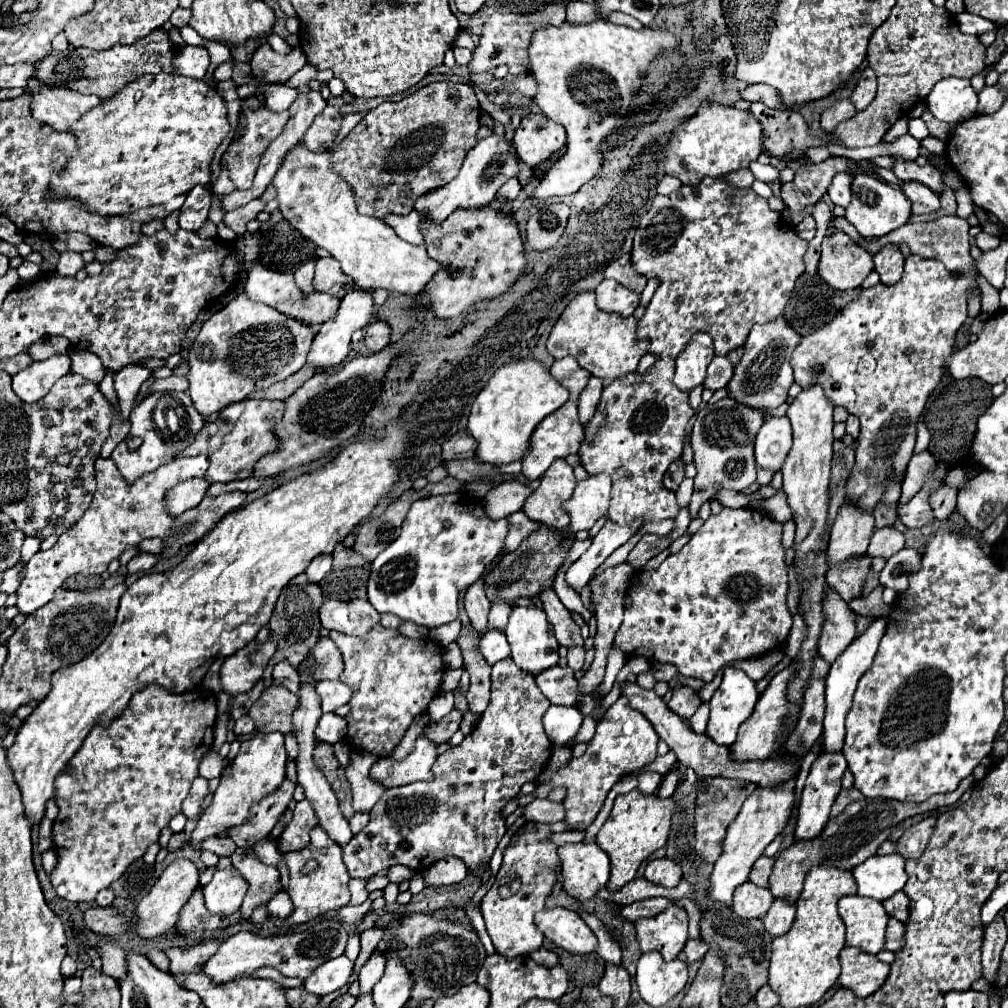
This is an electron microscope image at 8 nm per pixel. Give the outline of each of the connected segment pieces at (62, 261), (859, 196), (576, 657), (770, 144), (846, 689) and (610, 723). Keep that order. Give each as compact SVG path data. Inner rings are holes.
M65 252L61 254L59 258L59 264L57 264L57 274L61 276L75 276L79 268L83 268L83 258L81 254L75 254L75 252Z
M855 174L853 182L851 182L851 204L847 206L847 214L845 218L857 228L857 232L863 238L879 238L889 234L891 230L907 224L907 218L911 214L911 204L909 200L903 196L901 190L893 188L891 184L871 176L871 174Z
M569 648L569 654L567 654L567 660L569 660L569 666L579 672L583 670L583 660L585 660L585 648Z
M761 102L751 104L749 110L763 128L763 150L771 156L785 158L793 150L821 144L807 132L807 124L797 110L771 110Z
M873 618L871 624L867 626L867 632L863 632L861 636L857 636L847 648L845 652L831 664L829 676L827 676L827 690L825 690L825 734L823 734L823 750L841 750L843 746L843 738L845 738L845 714L851 708L851 700L853 700L853 692L857 688L859 678L865 674L865 670L871 666L873 656L877 652L879 640L885 634L885 626L887 620L885 618Z
M621 696L599 720L595 736L587 744L585 754L569 762L561 770L557 770L549 780L543 782L543 784L549 784L553 790L561 786L567 788L567 794L563 800L563 808L565 808L563 822L571 830L585 830L603 808L603 802L611 786L619 782L623 776L635 774L637 770L641 770L643 766L651 764L657 758L657 742L659 742L659 736L653 730L651 722L637 710L631 710L627 706L627 698Z

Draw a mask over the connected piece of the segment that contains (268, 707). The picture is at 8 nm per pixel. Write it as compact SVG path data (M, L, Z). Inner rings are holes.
M279 682L267 686L259 700L249 708L249 716L259 732L293 732L291 714L297 706L297 694L291 694Z

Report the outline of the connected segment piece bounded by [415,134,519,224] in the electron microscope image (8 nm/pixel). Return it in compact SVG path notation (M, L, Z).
M491 134L483 140L479 140L475 144L475 148L471 148L471 152L467 152L465 162L459 170L459 176L453 178L449 184L445 184L443 188L433 190L431 194L425 194L421 198L417 198L415 202L415 210L419 214L433 214L435 222L443 222L455 208L481 208L487 206L489 202L495 200L497 190L513 176L517 176L519 170L519 162L517 158L511 154L511 144L507 140L507 134Z

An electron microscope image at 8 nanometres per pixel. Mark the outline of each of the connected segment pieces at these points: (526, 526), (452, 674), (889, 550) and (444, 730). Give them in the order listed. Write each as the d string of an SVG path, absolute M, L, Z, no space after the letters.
M515 512L515 514L507 516L507 520L509 520L511 528L509 528L509 532L507 532L505 548L511 552L511 550L515 550L515 548L521 544L523 538L529 536L529 532L535 530L535 524L537 524L537 522L529 520L523 512Z
M445 670L441 688L443 688L443 690L455 690L455 688L457 688L457 684L459 684L461 674L463 674L463 670Z
M885 526L885 528L877 528L875 534L871 536L871 544L867 554L871 558L881 556L881 558L891 558L895 552L899 552L905 546L905 538L899 530L895 530L893 526Z
M453 710L453 712L447 714L445 718L441 718L441 720L437 720L437 722L429 722L429 728L427 728L429 740L435 740L435 744L447 742L447 740L459 730L461 716L463 716L463 714L461 714L459 710Z

